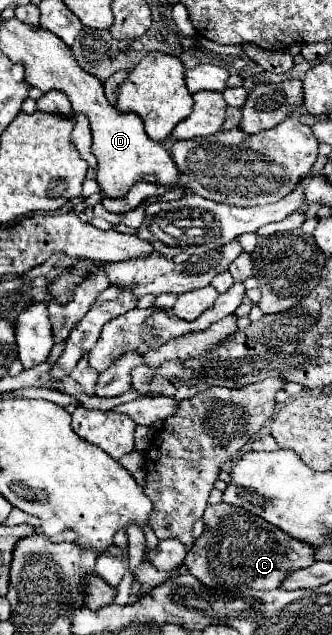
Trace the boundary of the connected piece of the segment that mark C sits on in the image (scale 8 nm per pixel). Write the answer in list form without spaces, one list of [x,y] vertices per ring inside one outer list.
[[[225,503],[207,505],[203,521],[205,531],[187,553],[183,565],[205,587],[221,587],[229,593],[239,593],[241,589],[277,589],[293,571],[315,563],[315,547],[283,533],[275,525],[245,509]]]

